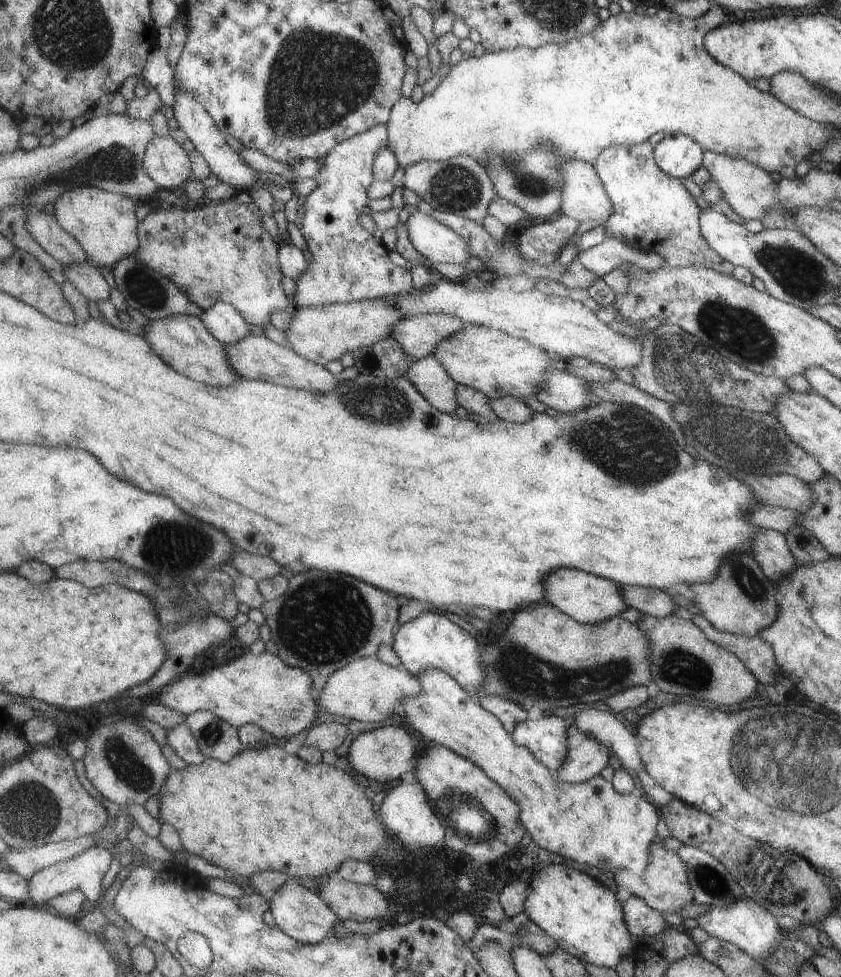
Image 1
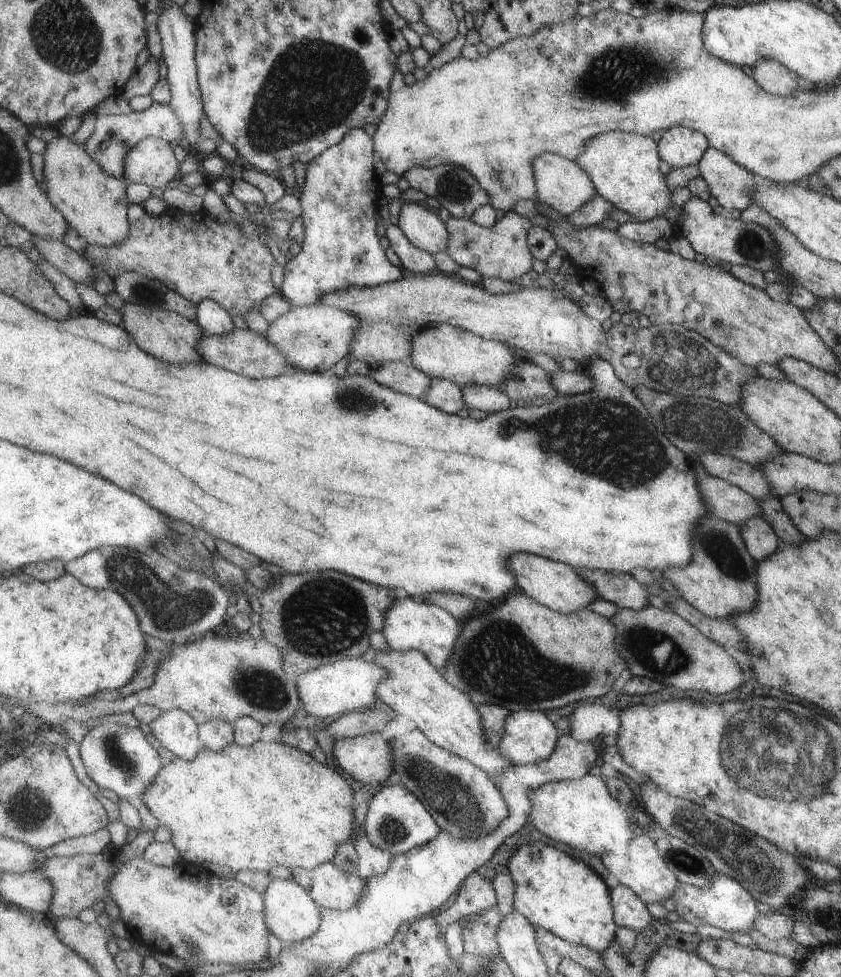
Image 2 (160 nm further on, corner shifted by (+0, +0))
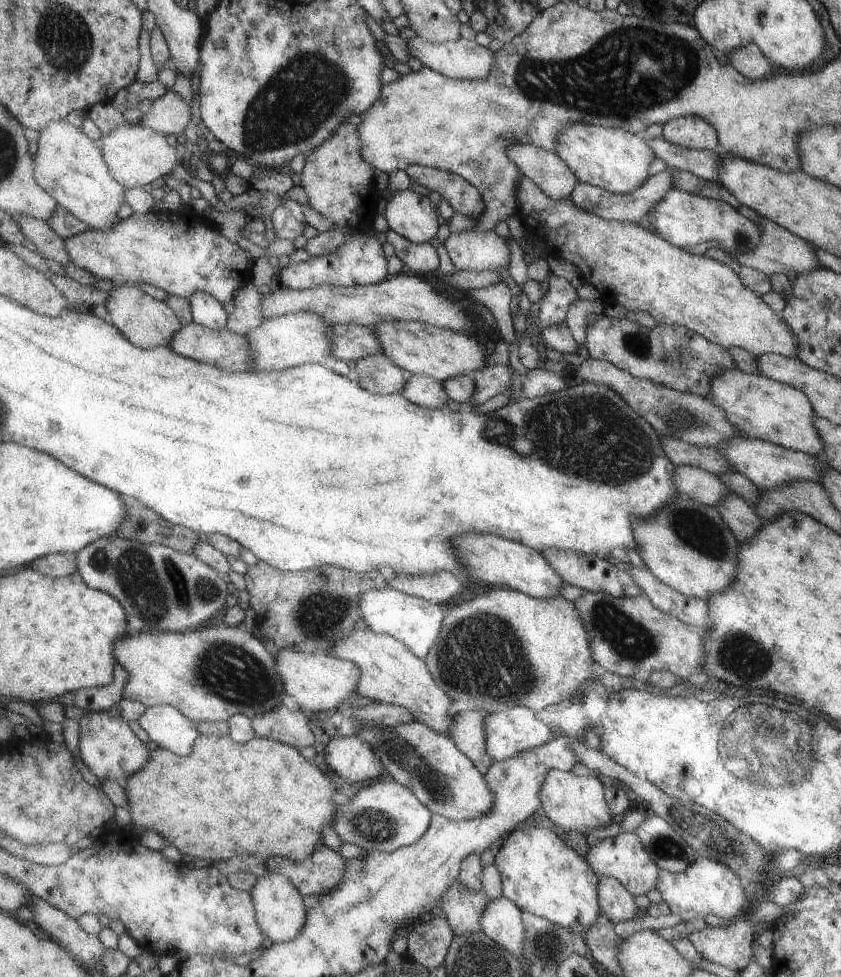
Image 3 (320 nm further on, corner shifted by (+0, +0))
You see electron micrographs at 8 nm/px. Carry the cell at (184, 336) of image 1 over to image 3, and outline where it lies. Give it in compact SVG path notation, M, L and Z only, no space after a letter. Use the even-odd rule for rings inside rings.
M135 284L118 285L109 292L105 302L108 320L113 322L135 346L153 348L153 346L170 346L172 338L183 326L180 318L167 301L155 300Z

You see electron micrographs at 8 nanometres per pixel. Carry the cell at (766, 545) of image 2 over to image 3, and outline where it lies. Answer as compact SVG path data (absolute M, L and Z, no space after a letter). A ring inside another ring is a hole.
M727 493L714 506L723 519L725 526L729 527L739 543L752 537L763 524L763 520L755 514L751 506L735 493Z

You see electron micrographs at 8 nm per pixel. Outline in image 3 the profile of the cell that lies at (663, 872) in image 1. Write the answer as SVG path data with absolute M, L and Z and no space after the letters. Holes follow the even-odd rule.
M621 832L616 836L607 837L589 846L586 852L589 866L597 876L616 878L632 896L645 894L654 888L658 875L658 866L650 859L638 836L633 832Z

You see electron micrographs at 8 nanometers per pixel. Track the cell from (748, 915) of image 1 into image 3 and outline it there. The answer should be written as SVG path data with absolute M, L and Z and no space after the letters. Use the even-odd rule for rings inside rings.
M697 855L685 870L672 873L666 870L658 870L654 886L659 891L661 898L668 904L670 912L679 915L683 921L690 918L712 914L723 920L733 919L747 912L747 900L743 896L743 888L739 886L735 874L725 866L725 863L714 861Z

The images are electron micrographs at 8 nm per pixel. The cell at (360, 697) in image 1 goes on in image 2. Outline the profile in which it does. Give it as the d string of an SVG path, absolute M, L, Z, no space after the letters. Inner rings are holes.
M353 657L352 659L340 660L335 664L331 664L331 666L323 665L302 672L296 682L304 710L308 714L326 719L329 716L344 715L354 710L363 710L380 705L379 698L376 696L376 686L380 685L380 682L389 675L390 672L385 667L377 666L377 663L366 661L363 657Z

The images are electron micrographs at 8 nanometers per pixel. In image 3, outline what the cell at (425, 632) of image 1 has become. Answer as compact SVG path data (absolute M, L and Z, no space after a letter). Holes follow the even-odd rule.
M396 588L368 590L361 595L360 607L365 625L381 634L393 635L404 642L419 658L424 659L439 638L447 607Z

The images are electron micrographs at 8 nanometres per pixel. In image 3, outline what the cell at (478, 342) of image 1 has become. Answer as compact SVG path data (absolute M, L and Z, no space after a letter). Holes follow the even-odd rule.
M387 321L378 324L373 328L376 338L382 344L382 352L385 353L395 364L410 373L429 375L443 382L448 378L460 375L471 375L476 370L483 368L487 364L485 346L470 336L466 332L456 331L445 327L430 325L421 321Z

